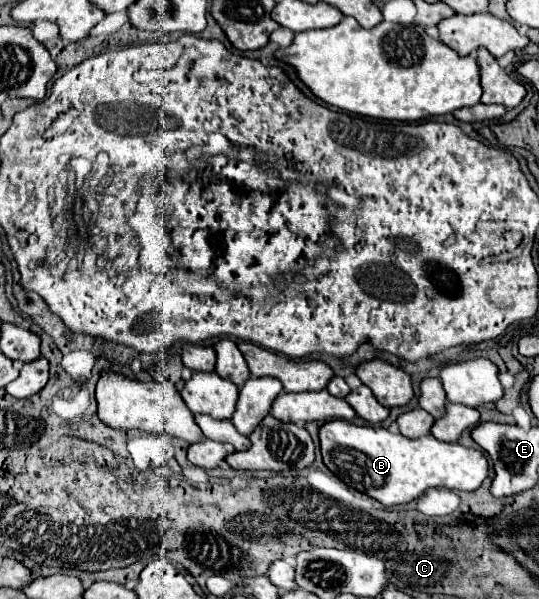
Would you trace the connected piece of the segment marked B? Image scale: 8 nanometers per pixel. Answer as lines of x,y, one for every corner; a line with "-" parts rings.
335,419
321,425
319,441
321,441
323,463
333,475
337,475
343,483
353,487
355,491
361,491
387,507
409,503
431,487
445,487
453,491
475,491
487,477
487,459
481,451
463,447
461,443
443,443
433,435
407,439
401,433
391,433
389,429
383,427
359,427
349,421

